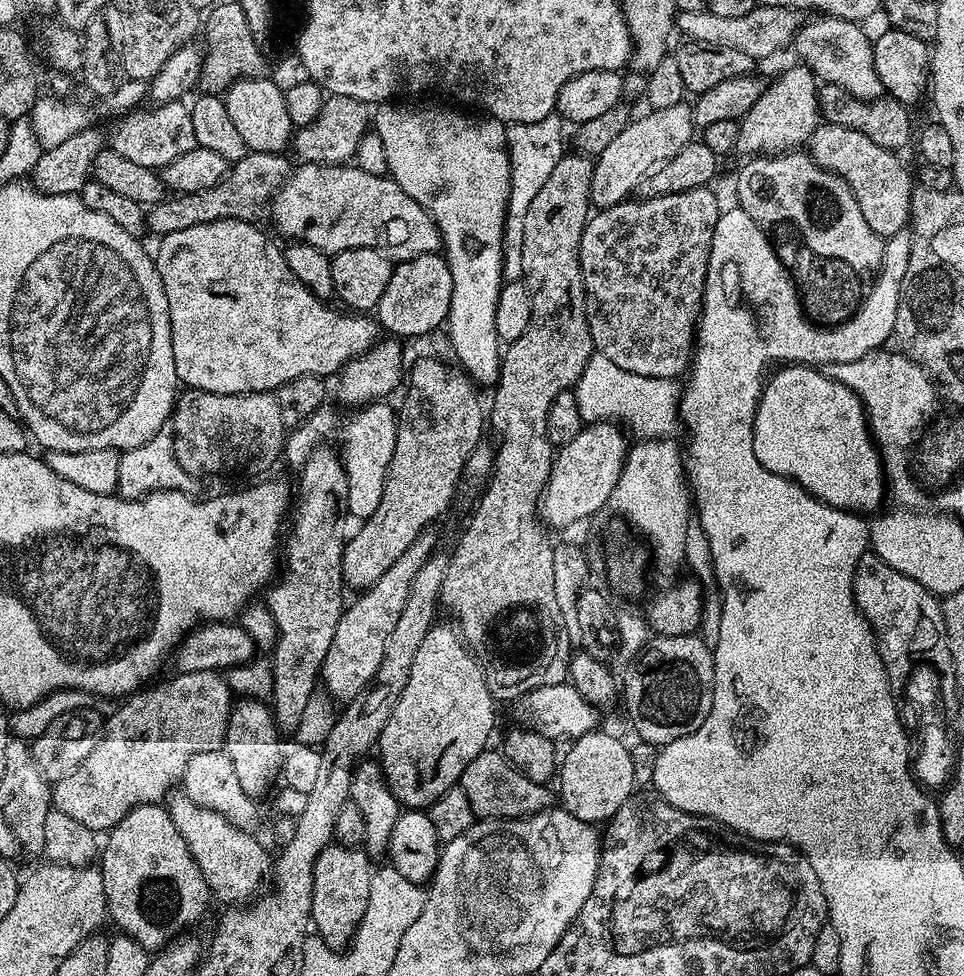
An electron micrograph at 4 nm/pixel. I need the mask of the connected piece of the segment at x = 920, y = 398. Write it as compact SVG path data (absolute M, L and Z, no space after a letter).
M877 350L870 354L862 354L862 358L854 358L854 362L821 364L818 371L854 390L863 402L864 415L868 417L870 431L876 443L884 440L884 444L888 444L888 452L896 452L896 456L888 456L888 462L885 464L891 495L893 492L894 495L900 496L901 502L904 503L901 505L908 506L911 505L908 503L919 494L919 486L921 487L910 475L909 452L917 437L925 431L924 423L931 418L932 411L936 408L938 388L924 368L905 356L903 351L888 351Z

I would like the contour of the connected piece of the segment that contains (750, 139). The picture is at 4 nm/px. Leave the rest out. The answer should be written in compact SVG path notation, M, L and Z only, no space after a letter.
M803 66L788 68L773 84L769 83L763 94L750 106L750 110L741 116L738 123L738 142L736 152L748 152L744 154L763 154L769 156L779 156L782 152L790 152L807 145L810 134L814 134L817 124L821 123L820 98L818 95L818 81L812 75L812 71Z

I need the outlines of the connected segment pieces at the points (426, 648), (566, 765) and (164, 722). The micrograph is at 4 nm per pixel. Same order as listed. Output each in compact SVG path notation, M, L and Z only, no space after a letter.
M433 623L432 628L428 631L426 638L422 642L422 646L418 646L418 650L414 654L414 662L410 666L410 678L406 678L406 686L394 706L394 714L390 714L390 718L386 722L386 726L382 730L378 741L380 767L384 770L384 777L394 794L394 798L405 809L427 809L439 796L446 794L446 790L457 787L460 783L460 775L464 773L466 766L470 766L470 762L474 762L474 758L478 758L478 754L489 747L488 739L491 738L492 727L496 724L496 708L492 705L494 694L486 686L484 671L481 670L480 663L468 651L467 646L460 639L460 633L456 631L455 627L448 625L447 628L446 625L440 623Z
M597 730L594 732L587 732L585 736L579 736L577 740L571 741L571 743L567 745L567 748L568 748L568 753L566 753L565 756L563 753L562 763L559 765L558 768L558 781L560 780L560 792L558 788L558 796L559 799L560 796L562 799L564 799L561 800L563 807L568 809L568 812L571 814L571 816L576 816L580 820L584 820L588 824L591 824L593 826L599 825L598 823L599 820L601 820L601 822L607 822L611 820L613 814L617 810L619 810L619 808L621 808L621 806L624 805L627 800L633 799L634 792L632 792L632 790L634 790L637 787L634 778L634 767L631 766L631 754L629 752L629 745L627 743L623 744L623 742L620 741L618 737L611 736L611 734L608 732L603 732L603 730Z
M177 671L175 675L173 680L153 683L143 690L131 693L121 703L125 704L109 720L107 717L94 750L86 754L86 762L82 762L78 770L66 774L66 778L55 781L52 788L55 811L82 822L82 826L91 832L107 833L140 804L160 804L173 791L174 786L183 781L186 762L190 757L199 752L219 749L223 745L234 703L234 693L228 687L227 679L219 671Z

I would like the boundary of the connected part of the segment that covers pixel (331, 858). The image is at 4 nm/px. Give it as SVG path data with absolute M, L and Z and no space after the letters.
M333 842L318 854L314 866L314 890L310 924L319 939L328 947L343 950L352 942L356 928L362 922L366 902L370 898L370 882L374 871L370 857L363 847L347 848L345 844Z

